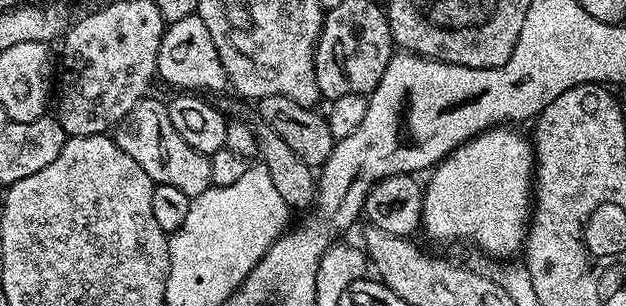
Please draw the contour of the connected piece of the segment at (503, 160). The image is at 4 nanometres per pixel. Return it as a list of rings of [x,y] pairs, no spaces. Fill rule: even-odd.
[[[499,125],[491,127],[489,131],[482,131],[475,139],[469,139],[467,143],[460,144],[451,155],[447,155],[441,163],[437,164],[429,172],[430,184],[427,182],[424,187],[424,194],[422,196],[422,225],[421,230],[426,231],[426,235],[434,243],[454,243],[457,239],[474,239],[474,243],[482,251],[487,251],[488,254],[494,255],[495,260],[506,261],[514,254],[523,250],[526,242],[526,233],[530,226],[530,216],[532,214],[532,184],[534,181],[534,148],[531,140],[526,139],[518,131],[513,131],[513,126]]]

